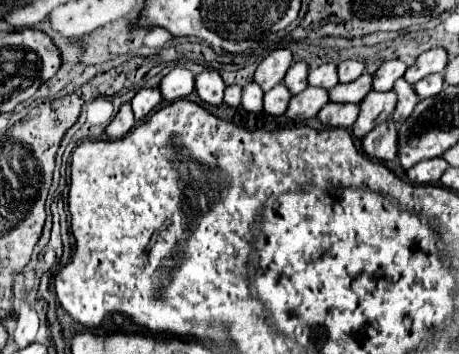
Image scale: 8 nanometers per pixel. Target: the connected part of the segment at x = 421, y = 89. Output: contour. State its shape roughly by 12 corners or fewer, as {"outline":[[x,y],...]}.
{"outline":[[431,74],[413,88],[419,98],[437,96],[443,76]]}

